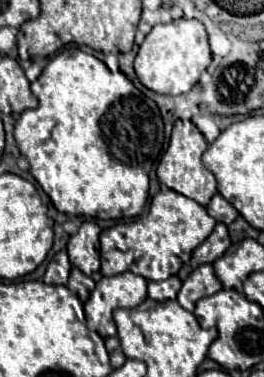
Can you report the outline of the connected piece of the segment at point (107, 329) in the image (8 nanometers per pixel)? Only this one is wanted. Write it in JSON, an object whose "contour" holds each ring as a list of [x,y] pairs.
{"contour":[[[132,272],[102,278],[84,304],[88,328],[98,332],[102,338],[116,336],[112,310],[136,308],[148,296],[146,286],[148,282],[142,276]]]}

